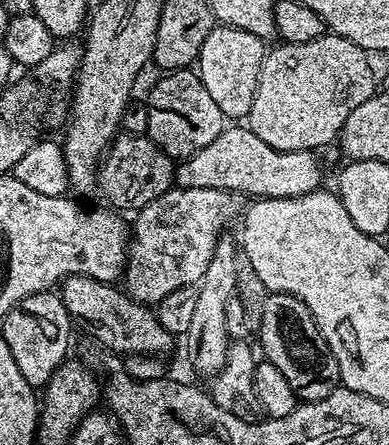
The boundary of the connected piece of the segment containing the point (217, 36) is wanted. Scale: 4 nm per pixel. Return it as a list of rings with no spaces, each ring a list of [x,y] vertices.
[[[218,24],[215,25],[212,32],[208,32],[208,40],[204,40],[204,44],[198,53],[196,73],[198,79],[204,84],[204,88],[208,88],[208,93],[212,96],[212,100],[216,100],[223,119],[242,120],[249,115],[252,100],[256,96],[256,88],[260,80],[262,60],[268,53],[267,47],[262,46],[265,46],[263,39],[252,36],[252,32],[244,32],[240,28]]]

